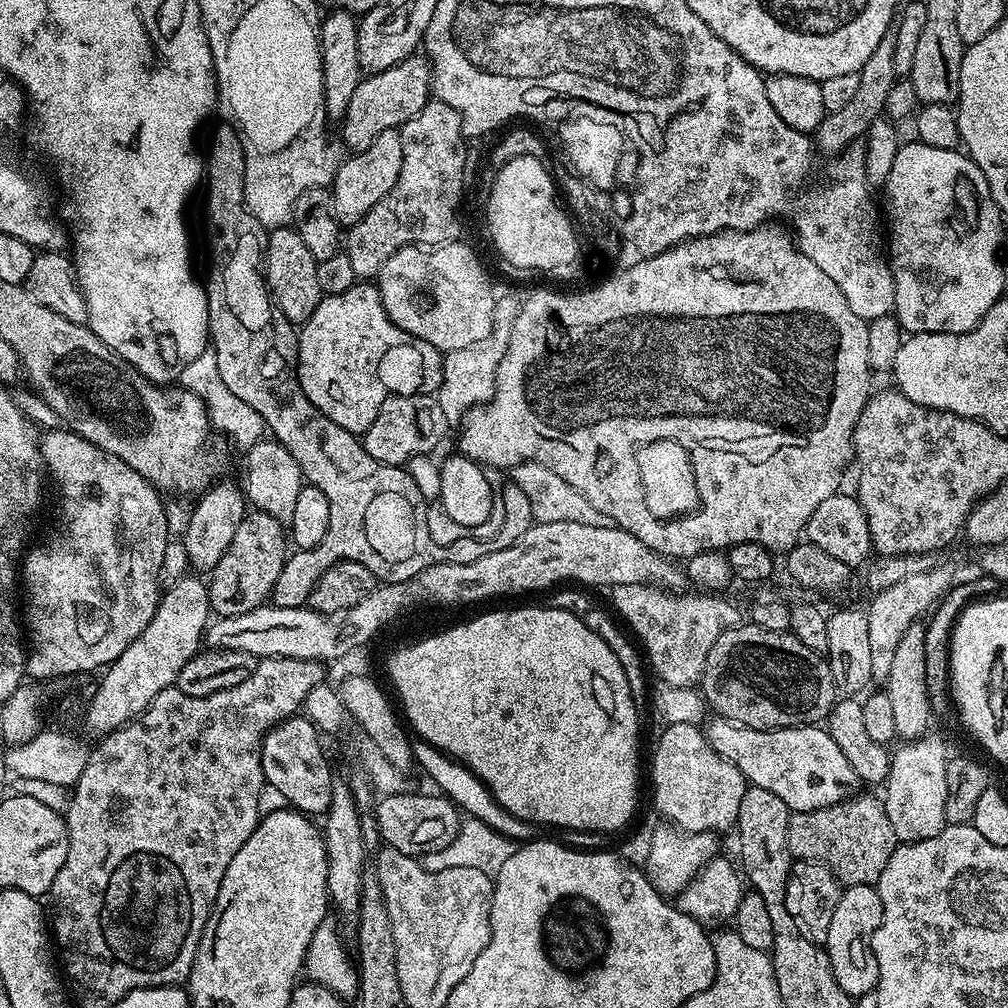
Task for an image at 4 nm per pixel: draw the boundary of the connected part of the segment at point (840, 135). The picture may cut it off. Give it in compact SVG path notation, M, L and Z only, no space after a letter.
M889 30L878 42L874 54L866 58L866 62L861 66L858 78L858 91L852 96L843 110L834 110L827 113L823 122L817 126L814 133L814 144L820 148L829 158L835 157L850 145L857 143L867 132L868 128L876 120L884 116L886 98L890 94L890 86L894 86L898 79L894 70L894 42L896 41L895 31Z

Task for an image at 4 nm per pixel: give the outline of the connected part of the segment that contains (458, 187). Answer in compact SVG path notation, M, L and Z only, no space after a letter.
M435 98L429 99L428 104L422 106L422 110L418 110L418 114L414 114L414 118L407 120L398 131L402 138L402 170L398 170L398 182L394 186L394 190L390 190L390 194L386 194L386 198L382 198L382 202L375 204L357 224L351 225L342 240L342 252L349 256L350 263L354 268L354 274L358 278L379 277L380 268L399 248L407 248L409 246L435 246L437 244L456 242L461 239L460 199L464 196L464 167L468 164L468 148L464 145L466 143L466 137L462 131L462 122L460 121L458 110L454 110L454 106L446 106L446 102L442 102L441 100Z

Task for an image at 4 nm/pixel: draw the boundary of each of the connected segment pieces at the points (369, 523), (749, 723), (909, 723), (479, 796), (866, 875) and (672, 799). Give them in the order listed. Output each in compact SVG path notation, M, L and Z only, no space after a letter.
M227 122L221 123L221 125L221 128L212 136L212 145L208 148L208 156L206 152L206 188L208 184L208 201L204 204L204 216L208 219L209 268L208 284L205 283L203 289L208 299L208 339L210 341L210 350L218 358L218 374L222 378L222 382L226 382L226 390L230 390L230 394L238 394L238 398L242 398L242 402L246 402L246 406L250 406L253 410L258 410L258 414L264 419L265 429L293 455L295 462L298 462L298 466L301 467L303 479L307 483L313 484L318 490L322 490L322 494L326 494L326 502L330 502L330 526L326 530L326 534L322 537L322 542L318 542L318 546L314 546L313 548L301 548L289 555L288 560L282 566L282 574L278 574L278 582L274 582L274 586L272 587L271 603L275 604L278 608L305 607L308 604L308 599L314 590L314 586L318 582L318 578L322 578L322 574L330 566L337 564L339 560L349 560L350 562L358 562L362 566L366 566L366 570L370 570L376 575L377 581L387 582L389 584L403 584L415 579L415 576L419 572L426 570L434 563L433 557L428 557L428 551L432 552L434 548L430 533L427 530L427 510L429 505L426 503L426 498L422 494L418 482L414 482L414 478L407 470L395 464L383 464L374 458L370 458L370 454L366 454L361 437L357 433L342 430L342 426L338 426L338 422L330 422L330 418L326 418L326 414L322 414L313 406L310 398L306 398L306 394L302 390L300 379L296 373L296 363L298 362L298 332L286 317L284 317L282 310L276 308L269 293L268 285L261 268L262 229L260 223L249 214L248 207L244 205L246 162L244 161L244 151L242 150L240 135L236 133L233 125Z
M755 626L747 627L727 628L710 650L702 677L702 695L707 707L711 711L713 708L717 717L731 720L742 728L771 730L819 725L838 699L838 689L827 659L810 650L810 646L802 646L802 642L788 632L767 632Z
M916 623L902 634L898 642L898 651L890 662L890 674L882 682L882 690L886 698L890 698L892 712L894 713L894 730L901 741L919 740L929 731L928 723L932 720L932 696L928 693L928 636L924 633L923 623Z
M419 738L412 740L412 758L413 761L437 784L439 791L447 796L461 813L467 814L474 819L480 819L486 826L492 827L496 832L500 832L504 836L515 842L524 842L533 835L534 828L529 821L520 820L514 814L510 814L507 810L492 797L492 791L484 785L474 773L458 760L452 759L451 756L440 751L439 748L428 743L427 740Z
M853 795L834 806L813 812L792 812L788 818L788 848L796 860L825 864L841 885L870 884L886 870L898 843L879 795Z
M670 724L663 729L665 732L656 740L656 749L652 752L652 800L656 803L656 808L665 816L669 825L675 826L686 832L715 832L723 834L727 828L731 829L735 825L740 807L742 806L742 794L746 787L746 781L743 774L726 758L722 758L710 746L707 735L695 724Z

